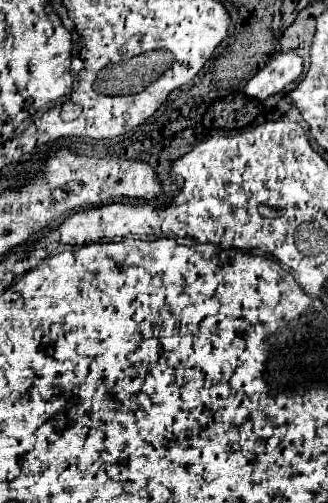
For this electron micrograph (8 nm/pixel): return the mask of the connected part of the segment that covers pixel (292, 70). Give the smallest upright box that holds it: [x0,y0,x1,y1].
[244,51,302,101]

